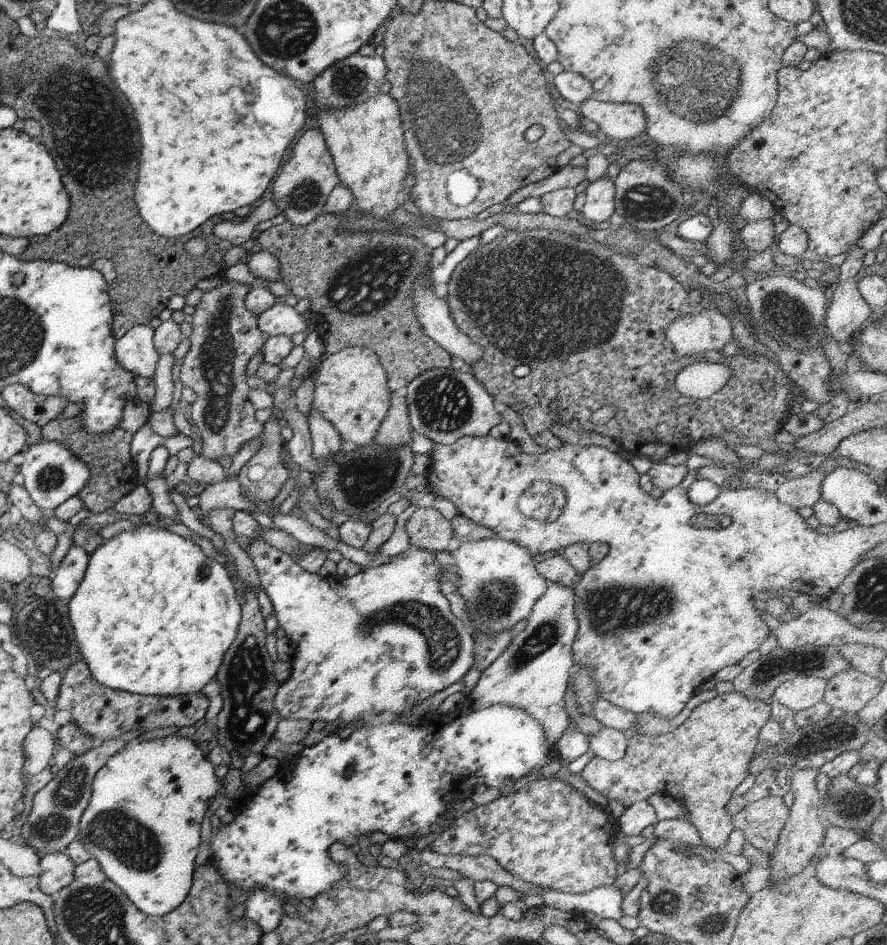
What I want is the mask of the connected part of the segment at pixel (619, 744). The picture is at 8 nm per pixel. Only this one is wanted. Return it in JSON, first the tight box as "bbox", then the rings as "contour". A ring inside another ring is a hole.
{"bbox":[588,727,629,761],"contour":[[[602,727],[596,734],[588,735],[588,740],[589,752],[609,761],[624,757],[629,745],[627,734],[610,727]]]}

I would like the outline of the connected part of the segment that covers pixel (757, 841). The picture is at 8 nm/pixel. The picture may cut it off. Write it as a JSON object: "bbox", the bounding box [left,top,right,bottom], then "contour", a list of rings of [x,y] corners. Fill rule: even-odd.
{"bbox":[733,797,791,853],"contour":[[[764,797],[748,803],[733,816],[735,829],[744,833],[747,843],[763,853],[776,850],[791,809],[782,797]]]}

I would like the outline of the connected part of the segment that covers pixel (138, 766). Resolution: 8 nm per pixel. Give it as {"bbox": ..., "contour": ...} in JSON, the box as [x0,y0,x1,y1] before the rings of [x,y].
{"bbox":[78,735,224,916],"contour":[[[133,735],[131,741],[114,756],[110,757],[108,762],[96,773],[93,780],[91,797],[83,810],[79,820],[78,840],[86,847],[92,858],[96,859],[100,870],[112,881],[122,892],[141,910],[144,914],[150,916],[164,916],[178,908],[191,888],[194,874],[194,860],[202,840],[200,839],[200,823],[204,816],[209,814],[209,808],[214,801],[218,791],[222,792],[224,788],[222,781],[219,781],[214,773],[215,766],[202,754],[197,748],[196,743],[187,738],[179,738],[175,735],[151,741],[140,742],[139,735]]]}

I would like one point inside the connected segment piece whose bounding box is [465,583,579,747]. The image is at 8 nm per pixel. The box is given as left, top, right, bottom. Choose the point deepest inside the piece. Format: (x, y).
(532, 674)

